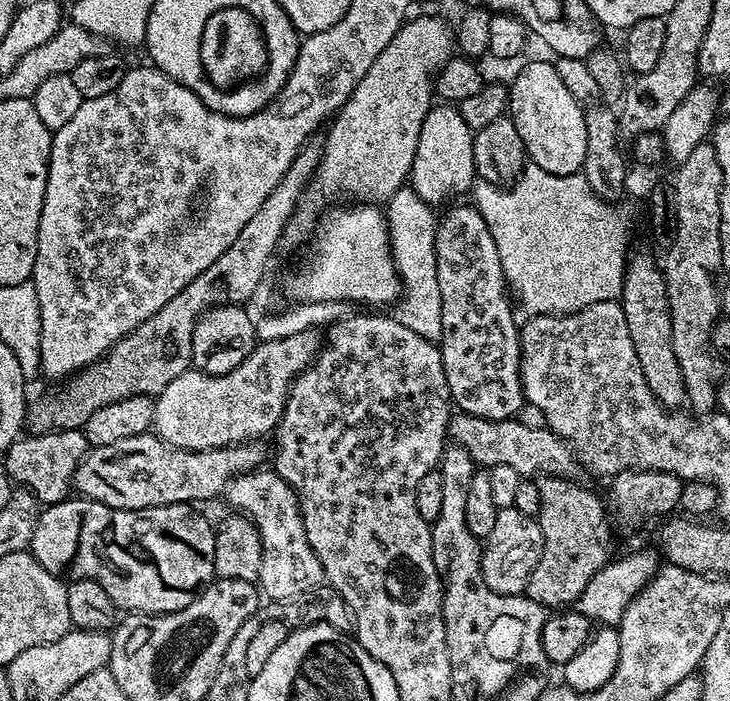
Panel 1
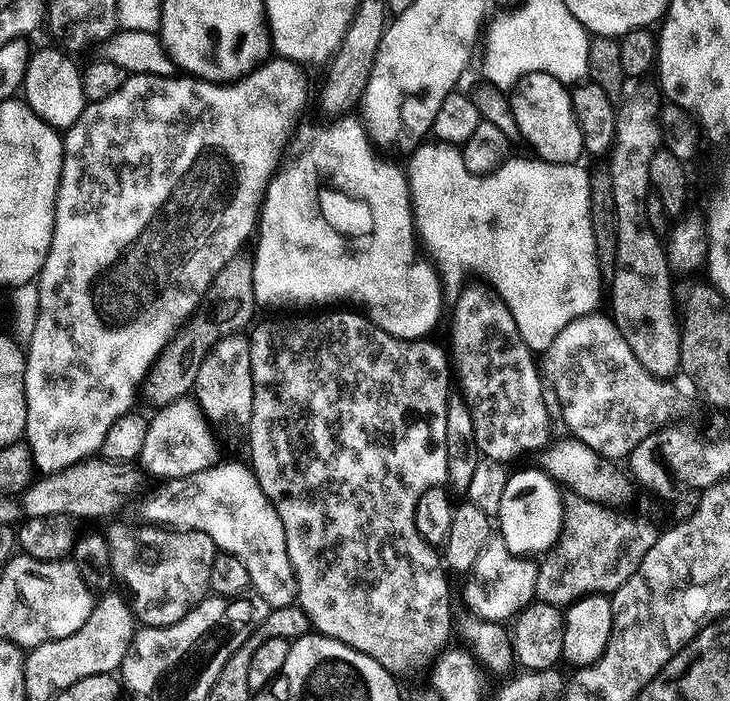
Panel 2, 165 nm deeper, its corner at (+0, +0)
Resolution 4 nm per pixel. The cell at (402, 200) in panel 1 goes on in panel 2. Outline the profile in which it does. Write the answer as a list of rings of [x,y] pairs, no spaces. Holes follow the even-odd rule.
[[[421,142],[411,149],[412,156],[406,163],[408,186],[412,191],[412,210],[416,217],[416,230],[419,239],[425,247],[430,246],[431,257],[434,259],[445,293],[452,294],[465,283],[467,276],[481,276],[483,283],[500,297],[505,306],[514,314],[514,326],[518,326],[518,334],[522,334],[522,342],[532,349],[533,353],[540,354],[554,342],[557,334],[566,330],[572,322],[583,316],[591,316],[597,311],[600,304],[600,283],[602,277],[598,270],[598,258],[594,250],[594,226],[592,225],[592,182],[593,177],[583,168],[583,163],[551,164],[548,160],[533,158],[534,160],[516,160],[509,158],[500,168],[488,172],[485,176],[474,174],[466,170],[464,153],[455,144],[439,142]]]

